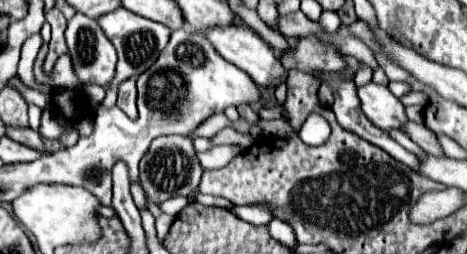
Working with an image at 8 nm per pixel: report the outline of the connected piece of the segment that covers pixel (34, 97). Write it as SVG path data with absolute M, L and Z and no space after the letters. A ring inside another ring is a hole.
M24 88L24 90L22 90L22 96L24 96L24 100L26 100L26 102L36 104L40 110L44 110L44 108L46 108L46 96L44 96L42 92L32 90L32 88Z

